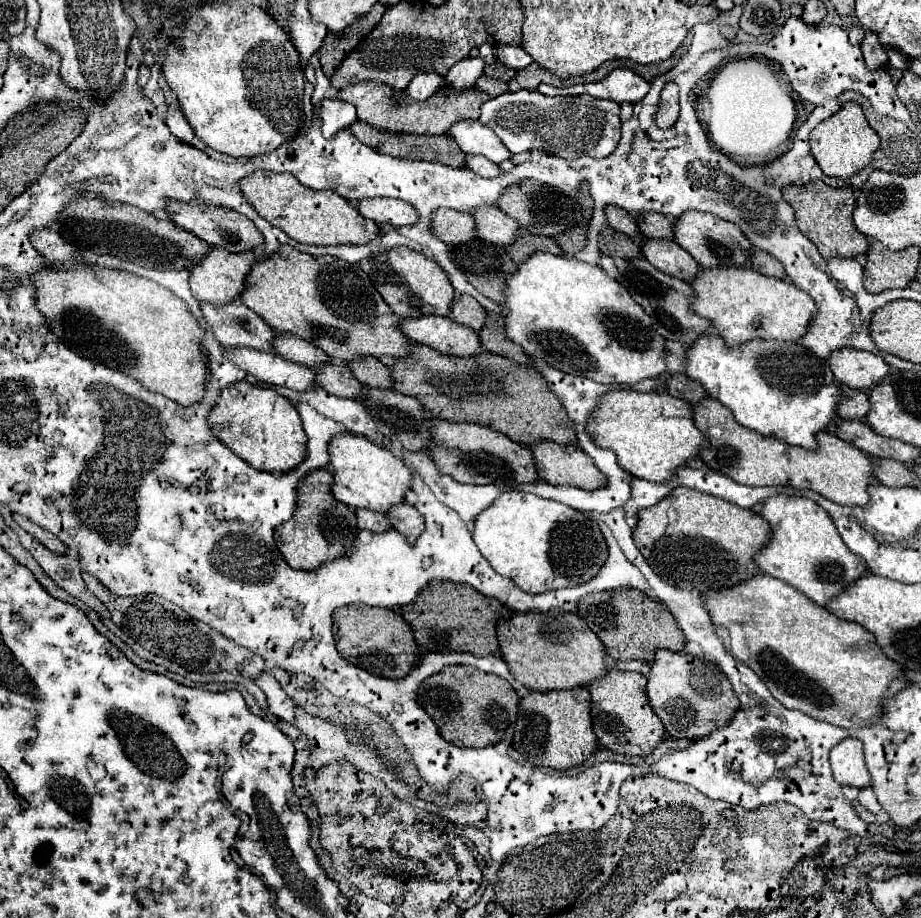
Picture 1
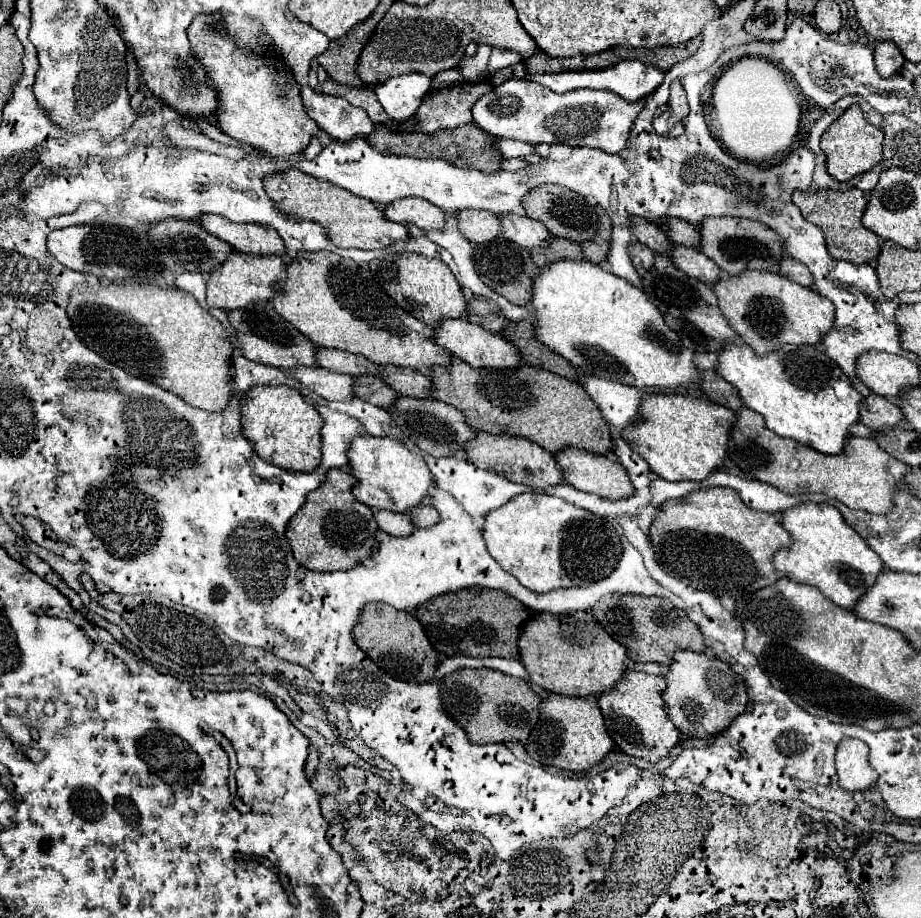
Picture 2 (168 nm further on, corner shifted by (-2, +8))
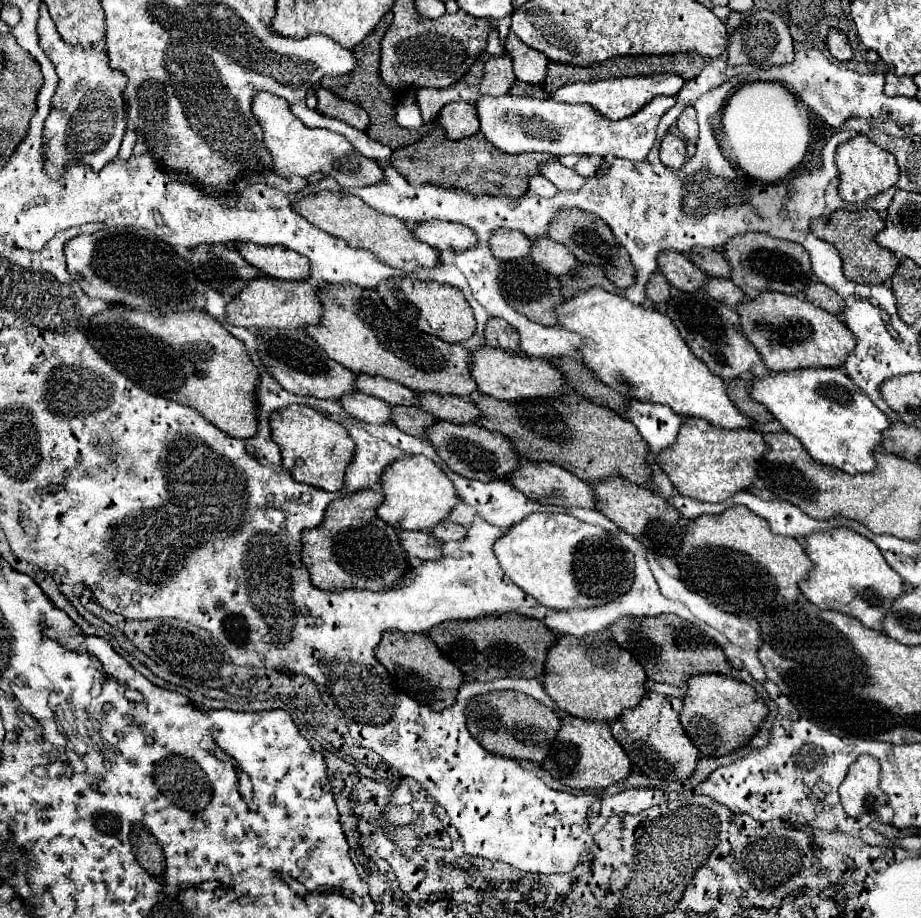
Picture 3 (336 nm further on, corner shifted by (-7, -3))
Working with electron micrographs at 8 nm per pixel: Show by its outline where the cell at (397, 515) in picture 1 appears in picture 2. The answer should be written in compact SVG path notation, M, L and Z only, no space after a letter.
M419 504L411 508L407 514L411 516L411 522L415 524L415 528L431 528L439 520L439 512L429 504Z

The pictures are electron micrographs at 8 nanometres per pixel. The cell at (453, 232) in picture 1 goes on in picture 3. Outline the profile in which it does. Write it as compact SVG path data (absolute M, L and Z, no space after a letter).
M498 229L496 235L490 237L490 249L500 261L516 261L530 255L532 241L520 231Z

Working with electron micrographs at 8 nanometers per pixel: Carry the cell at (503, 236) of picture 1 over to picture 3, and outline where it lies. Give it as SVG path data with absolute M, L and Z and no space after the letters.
M532 239L534 247L532 247L532 259L536 265L540 265L542 269L546 269L548 273L552 273L554 277L562 277L572 273L580 261L560 243L552 241L552 239Z

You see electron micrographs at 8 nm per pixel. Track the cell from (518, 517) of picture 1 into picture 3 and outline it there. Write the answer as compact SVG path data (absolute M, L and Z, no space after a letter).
M532 513L522 523L514 525L494 545L494 553L504 573L530 597L550 609L586 609L600 607L624 595L634 581L634 555L618 545L618 539L608 531L578 521L566 513Z

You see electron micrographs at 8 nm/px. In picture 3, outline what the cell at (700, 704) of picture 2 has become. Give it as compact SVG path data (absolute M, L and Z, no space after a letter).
M704 673L688 681L688 693L684 699L684 709L680 713L680 721L702 755L722 757L752 739L766 715L768 707L764 699L754 691L754 687L724 675Z

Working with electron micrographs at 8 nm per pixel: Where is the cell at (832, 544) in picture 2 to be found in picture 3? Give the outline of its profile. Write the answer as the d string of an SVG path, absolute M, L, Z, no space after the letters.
M838 527L838 529L832 529L832 531L814 533L814 535L806 537L806 553L812 559L814 569L810 571L810 577L800 583L802 595L820 609L850 613L862 625L866 625L870 629L882 629L882 621L884 621L886 613L892 609L894 599L904 593L904 579L886 563L880 549L870 539L858 535L850 529Z

